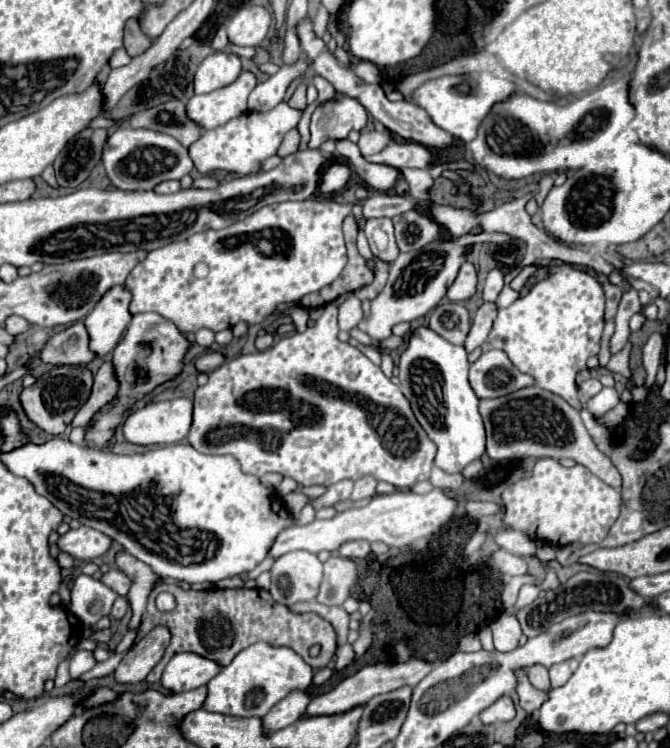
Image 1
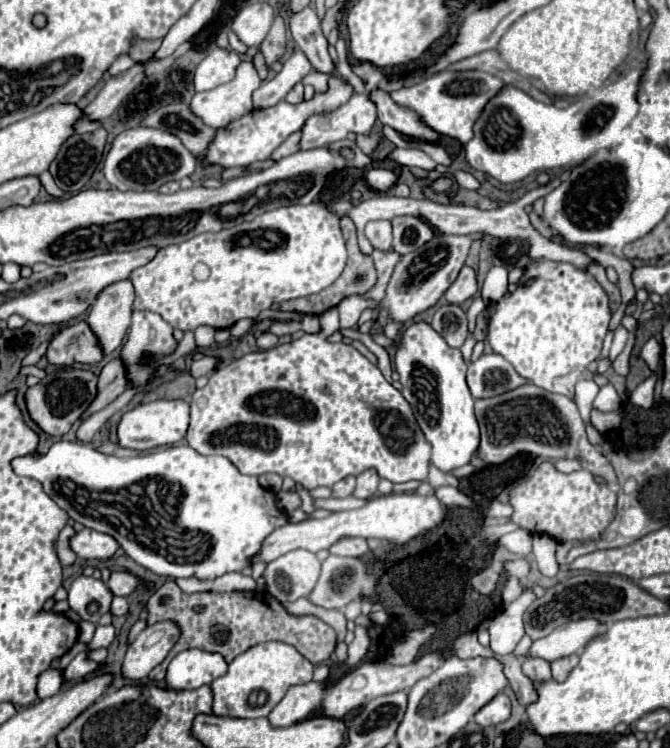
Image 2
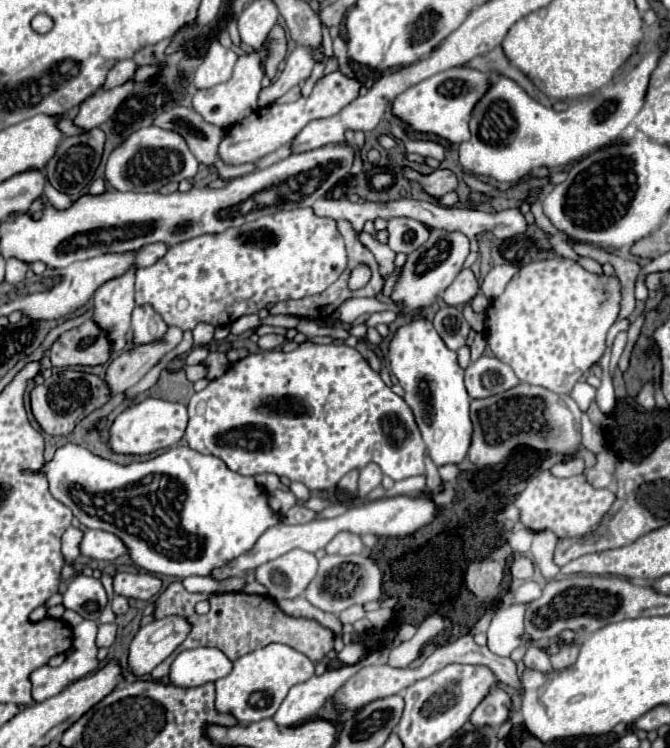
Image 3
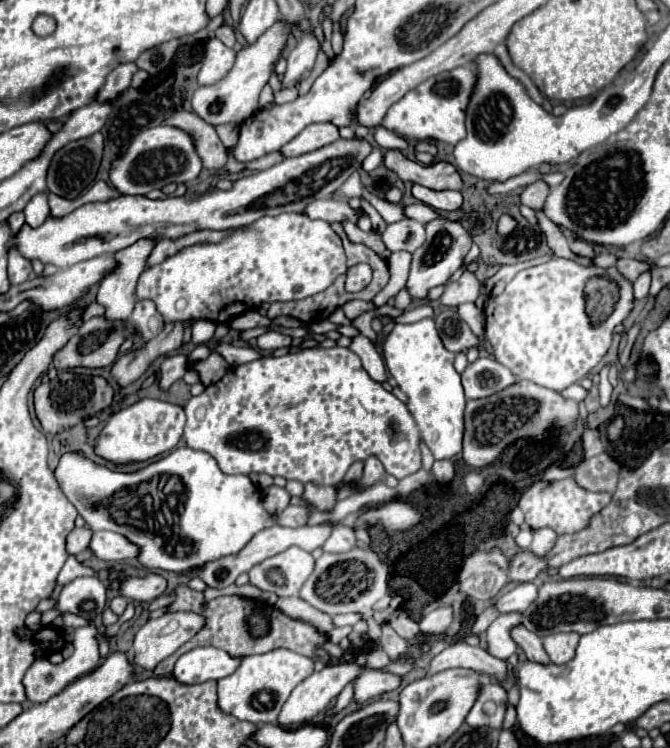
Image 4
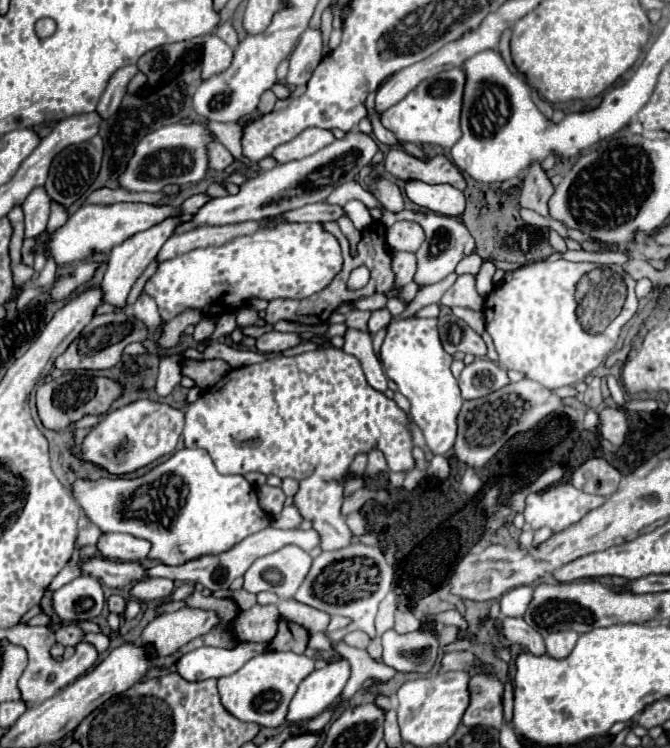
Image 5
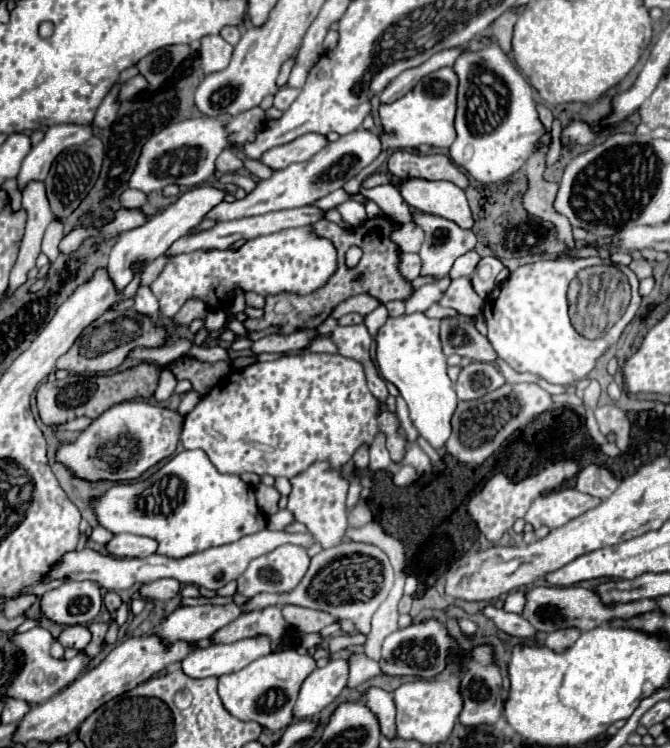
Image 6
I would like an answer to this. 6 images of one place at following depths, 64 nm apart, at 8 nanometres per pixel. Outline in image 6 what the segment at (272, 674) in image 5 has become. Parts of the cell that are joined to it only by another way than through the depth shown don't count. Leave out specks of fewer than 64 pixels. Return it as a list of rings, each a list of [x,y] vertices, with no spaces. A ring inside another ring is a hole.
[[[292,648],[272,652],[250,662],[246,668],[220,676],[218,694],[224,708],[238,720],[254,720],[268,730],[284,730],[294,720],[294,704],[302,682],[316,668],[316,660],[310,654],[300,654]]]

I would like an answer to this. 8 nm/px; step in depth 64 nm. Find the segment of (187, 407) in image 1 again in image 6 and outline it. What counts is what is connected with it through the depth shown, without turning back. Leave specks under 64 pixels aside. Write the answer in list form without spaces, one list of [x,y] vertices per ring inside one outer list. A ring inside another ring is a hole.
[[[146,400],[122,402],[98,418],[80,432],[76,442],[60,444],[56,460],[68,468],[76,478],[88,482],[128,482],[140,478],[146,470],[156,466],[160,460],[170,458],[176,452],[184,418],[168,408],[150,404]]]

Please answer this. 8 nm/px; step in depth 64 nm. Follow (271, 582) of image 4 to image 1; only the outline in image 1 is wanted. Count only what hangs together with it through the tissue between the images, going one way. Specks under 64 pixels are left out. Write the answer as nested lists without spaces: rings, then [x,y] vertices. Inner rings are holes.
[[[294,550],[280,556],[270,574],[272,598],[284,606],[292,606],[294,602],[316,598],[322,578],[322,562],[312,552]]]

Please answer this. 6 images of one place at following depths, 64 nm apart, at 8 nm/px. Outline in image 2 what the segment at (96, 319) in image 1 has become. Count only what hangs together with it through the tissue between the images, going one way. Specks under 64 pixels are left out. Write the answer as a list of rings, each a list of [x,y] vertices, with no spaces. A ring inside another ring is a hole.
[[[128,278],[106,286],[92,304],[86,320],[92,326],[92,332],[100,338],[104,354],[112,354],[122,348],[130,328],[132,304],[134,286]]]

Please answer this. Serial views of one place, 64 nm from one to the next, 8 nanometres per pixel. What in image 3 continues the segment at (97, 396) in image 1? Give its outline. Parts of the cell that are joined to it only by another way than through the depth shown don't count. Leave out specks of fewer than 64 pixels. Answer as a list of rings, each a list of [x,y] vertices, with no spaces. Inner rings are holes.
[[[170,326],[166,334],[150,344],[134,346],[132,350],[126,350],[118,358],[114,358],[106,370],[106,382],[112,390],[112,394],[126,392],[132,388],[152,366],[156,366],[164,354],[174,350],[182,340],[182,330],[176,326]]]

